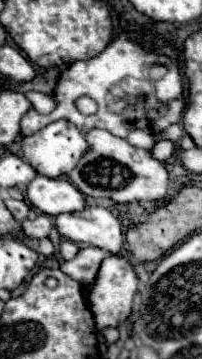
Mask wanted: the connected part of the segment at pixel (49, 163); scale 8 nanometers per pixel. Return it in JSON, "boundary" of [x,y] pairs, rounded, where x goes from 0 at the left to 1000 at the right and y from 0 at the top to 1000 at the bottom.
{"boundary":[[[302,331],[302,337],[243,343],[223,359],[193,359],[144,382],[114,382],[104,415],[124,443],[163,460],[163,471],[183,471],[183,482],[272,499],[272,493],[332,487],[391,454],[391,443],[431,421],[431,393],[421,393],[421,370],[401,370],[351,337]]]}

